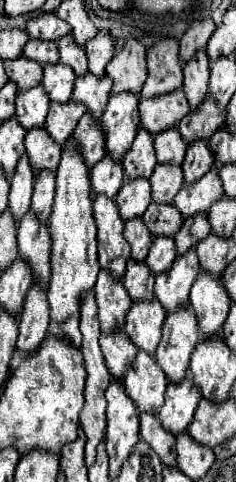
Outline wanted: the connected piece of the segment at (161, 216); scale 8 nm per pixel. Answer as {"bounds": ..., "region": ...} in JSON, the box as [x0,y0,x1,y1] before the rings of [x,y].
{"bounds":[141,204,183,238],"region":[[[149,204],[149,208],[145,210],[145,214],[141,218],[153,236],[175,238],[175,234],[179,232],[179,228],[183,224],[183,218],[181,218],[181,214],[177,214],[175,206]]]}

